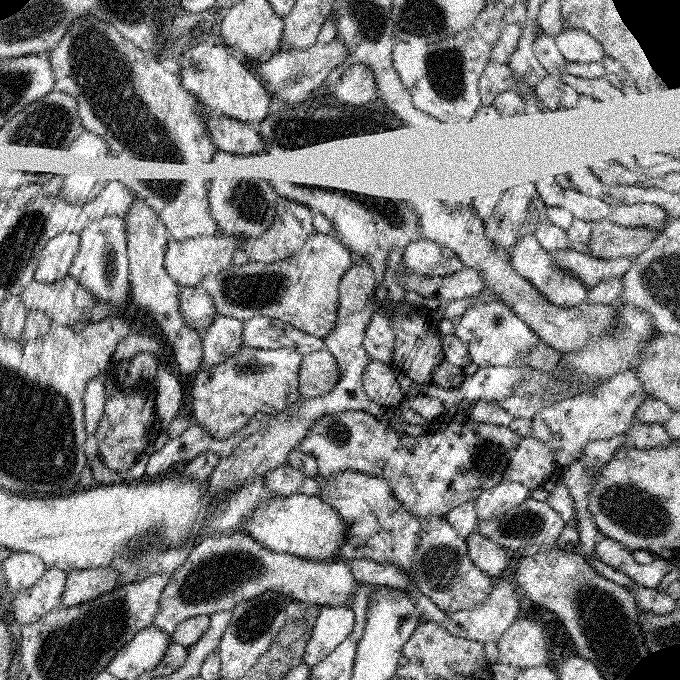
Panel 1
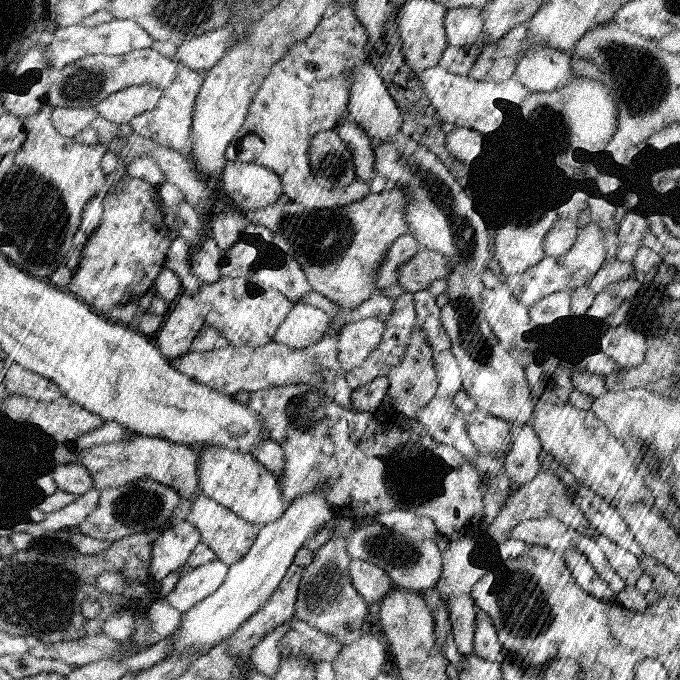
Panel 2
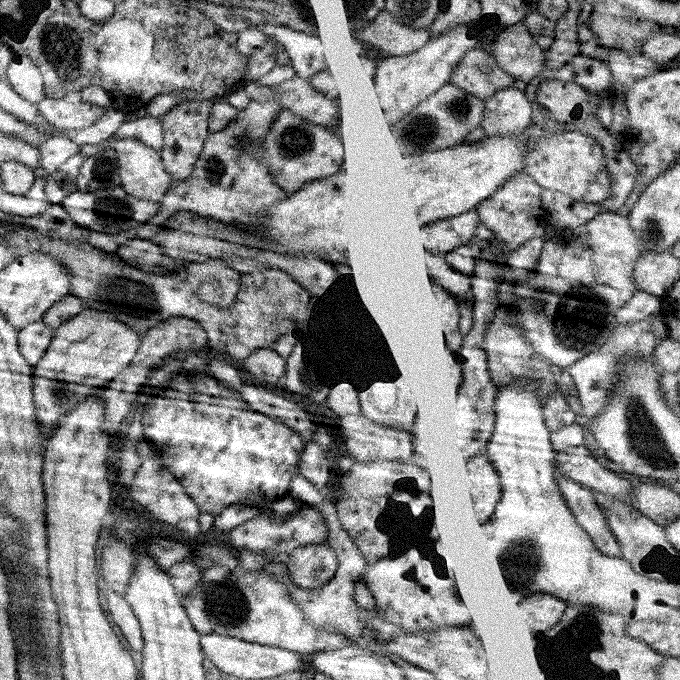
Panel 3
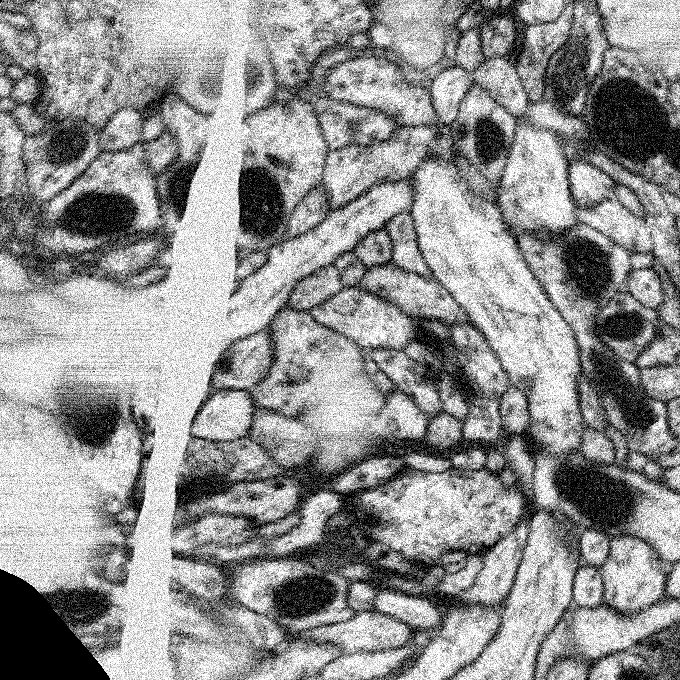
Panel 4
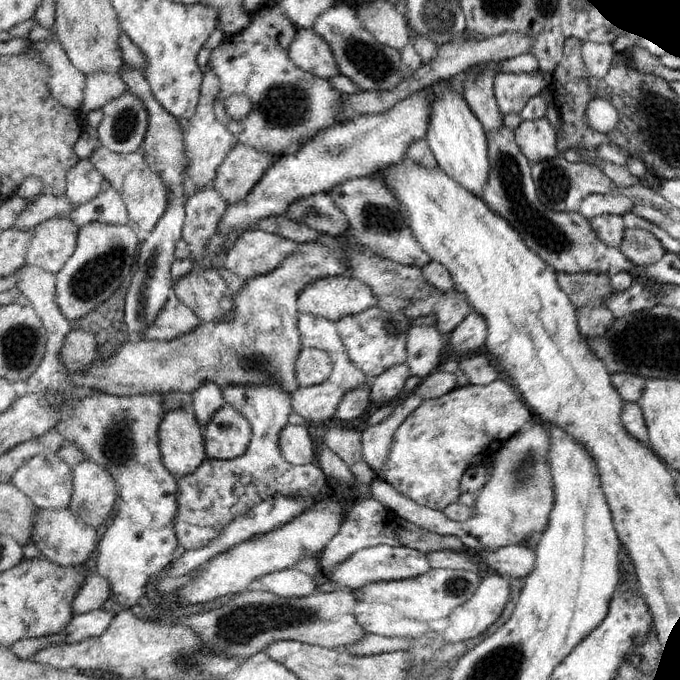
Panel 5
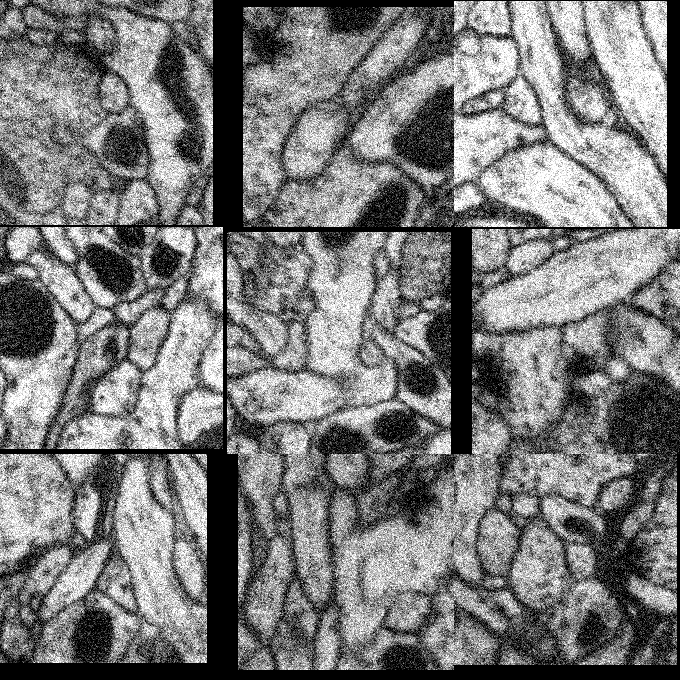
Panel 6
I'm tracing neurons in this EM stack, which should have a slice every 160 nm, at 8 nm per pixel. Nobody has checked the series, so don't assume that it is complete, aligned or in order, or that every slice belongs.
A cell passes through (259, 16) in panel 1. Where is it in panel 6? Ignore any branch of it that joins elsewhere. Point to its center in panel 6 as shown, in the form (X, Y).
(411, 612)

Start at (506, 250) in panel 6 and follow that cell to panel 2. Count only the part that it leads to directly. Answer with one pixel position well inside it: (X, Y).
(406, 621)

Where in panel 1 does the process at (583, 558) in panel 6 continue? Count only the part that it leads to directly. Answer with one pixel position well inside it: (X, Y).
(261, 333)

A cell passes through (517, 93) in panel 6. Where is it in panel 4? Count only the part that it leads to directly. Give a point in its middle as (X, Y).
(587, 590)

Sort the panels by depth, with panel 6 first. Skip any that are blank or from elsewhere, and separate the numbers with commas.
6, 3, 4, 5, 2, 1

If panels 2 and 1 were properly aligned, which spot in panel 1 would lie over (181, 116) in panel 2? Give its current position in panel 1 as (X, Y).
(118, 237)

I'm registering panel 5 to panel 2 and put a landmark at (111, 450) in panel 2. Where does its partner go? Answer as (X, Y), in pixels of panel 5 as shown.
(566, 260)

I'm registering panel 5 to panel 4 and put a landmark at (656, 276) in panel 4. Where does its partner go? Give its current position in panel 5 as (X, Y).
(542, 118)

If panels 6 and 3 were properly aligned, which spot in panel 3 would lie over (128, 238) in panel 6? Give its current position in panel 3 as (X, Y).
(113, 159)

